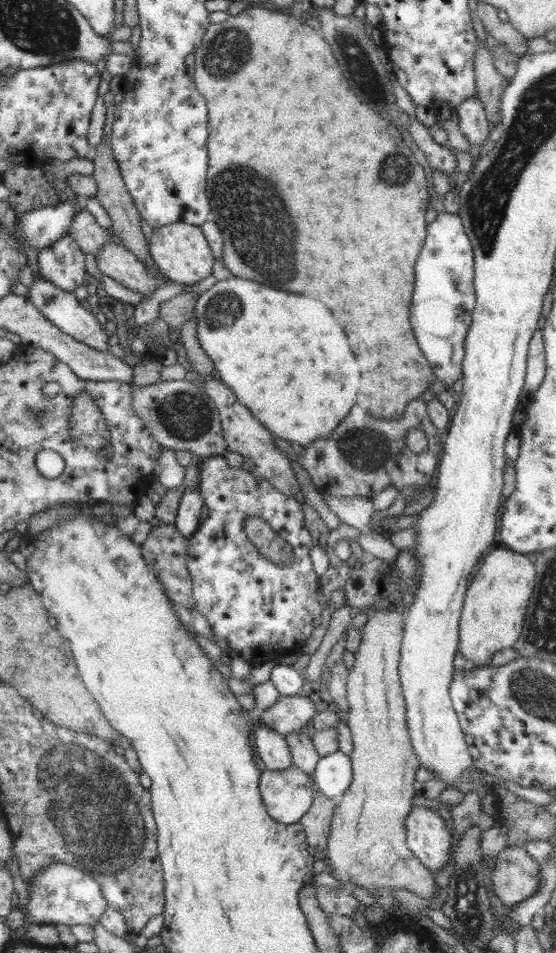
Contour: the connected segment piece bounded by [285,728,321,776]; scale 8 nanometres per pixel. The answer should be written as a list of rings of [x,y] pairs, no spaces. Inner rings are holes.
[[[304,728],[296,734],[286,736],[285,740],[291,752],[293,764],[308,776],[312,776],[321,756],[312,745],[311,731]]]

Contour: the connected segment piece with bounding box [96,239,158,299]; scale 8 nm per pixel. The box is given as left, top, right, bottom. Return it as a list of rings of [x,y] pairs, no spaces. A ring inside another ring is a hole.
[[[116,239],[106,243],[96,258],[97,267],[103,275],[110,276],[128,290],[141,292],[143,299],[148,298],[156,288],[158,280],[147,266]]]

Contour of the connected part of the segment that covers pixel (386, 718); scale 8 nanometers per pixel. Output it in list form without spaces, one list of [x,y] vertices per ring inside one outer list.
[[[378,610],[378,612],[370,612],[370,618],[364,626],[361,634],[361,642],[358,652],[355,654],[355,664],[352,666],[352,670],[349,671],[349,676],[347,679],[347,701],[349,702],[348,710],[348,729],[350,730],[353,739],[353,751],[349,754],[351,758],[351,765],[353,768],[353,779],[348,787],[348,790],[340,797],[336,802],[334,809],[333,819],[330,825],[330,834],[327,844],[327,859],[332,867],[332,876],[338,879],[345,886],[341,890],[350,891],[353,886],[361,886],[366,888],[368,892],[372,894],[375,890],[379,888],[384,888],[386,891],[392,890],[392,888],[403,887],[406,890],[415,892],[418,896],[423,899],[428,899],[432,904],[435,902],[435,894],[437,893],[438,885],[435,883],[435,874],[428,871],[414,853],[408,848],[407,845],[407,828],[405,825],[406,817],[411,811],[412,798],[415,796],[414,792],[414,777],[416,776],[416,771],[419,769],[420,764],[417,759],[416,753],[413,751],[412,744],[410,744],[410,736],[408,736],[408,728],[406,728],[406,705],[402,694],[402,687],[399,678],[399,663],[400,663],[400,650],[403,640],[404,631],[404,616],[398,612],[398,610]]]

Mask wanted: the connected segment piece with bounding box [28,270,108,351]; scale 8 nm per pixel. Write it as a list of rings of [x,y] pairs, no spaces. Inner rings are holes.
[[[37,270],[34,271],[34,280],[34,283],[29,287],[28,299],[49,321],[52,321],[60,330],[69,334],[72,338],[85,342],[96,350],[108,351],[108,335],[104,327],[94,318],[94,314],[88,312],[78,302],[75,293],[66,292],[54,286],[49,280],[43,278]]]

